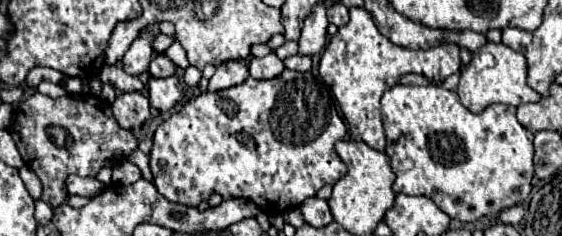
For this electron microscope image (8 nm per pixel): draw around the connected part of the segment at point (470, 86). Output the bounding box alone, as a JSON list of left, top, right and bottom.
[458,41,540,113]

